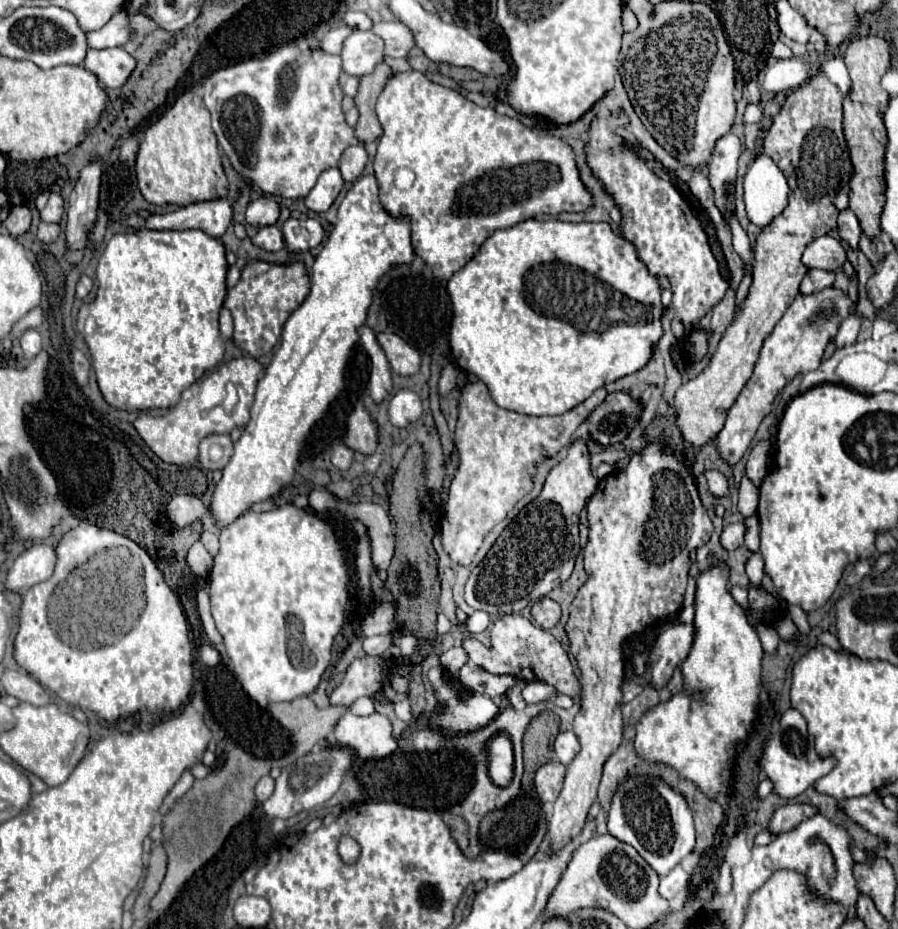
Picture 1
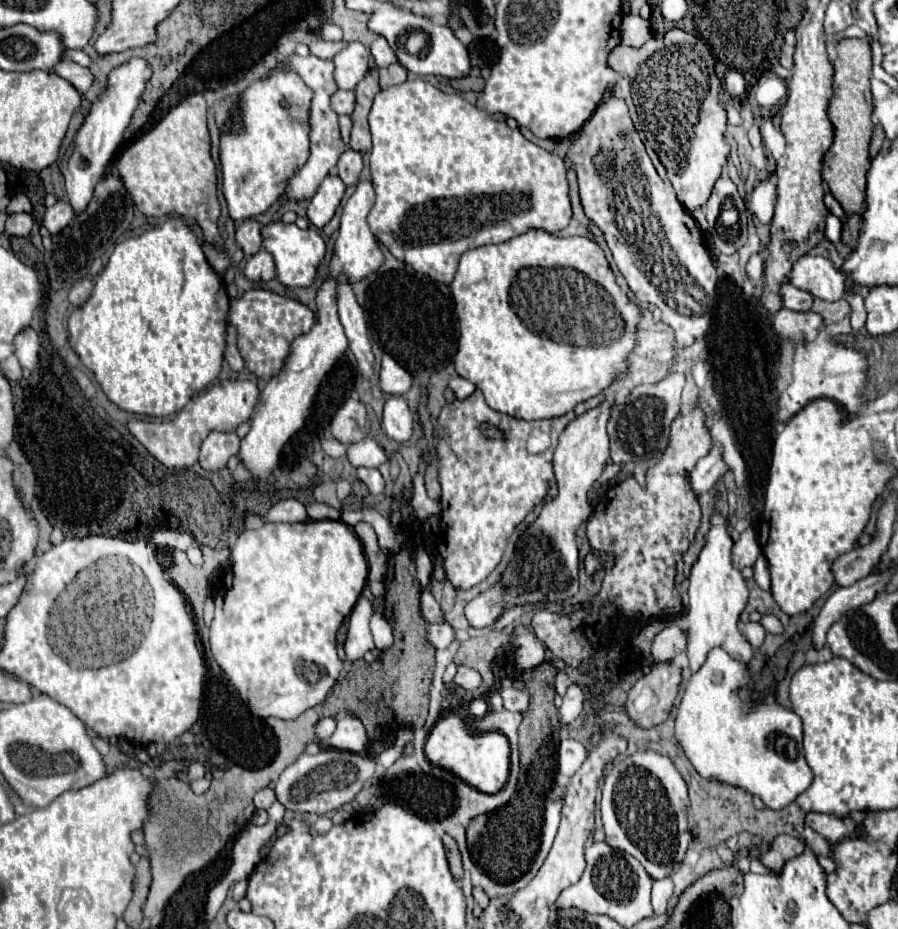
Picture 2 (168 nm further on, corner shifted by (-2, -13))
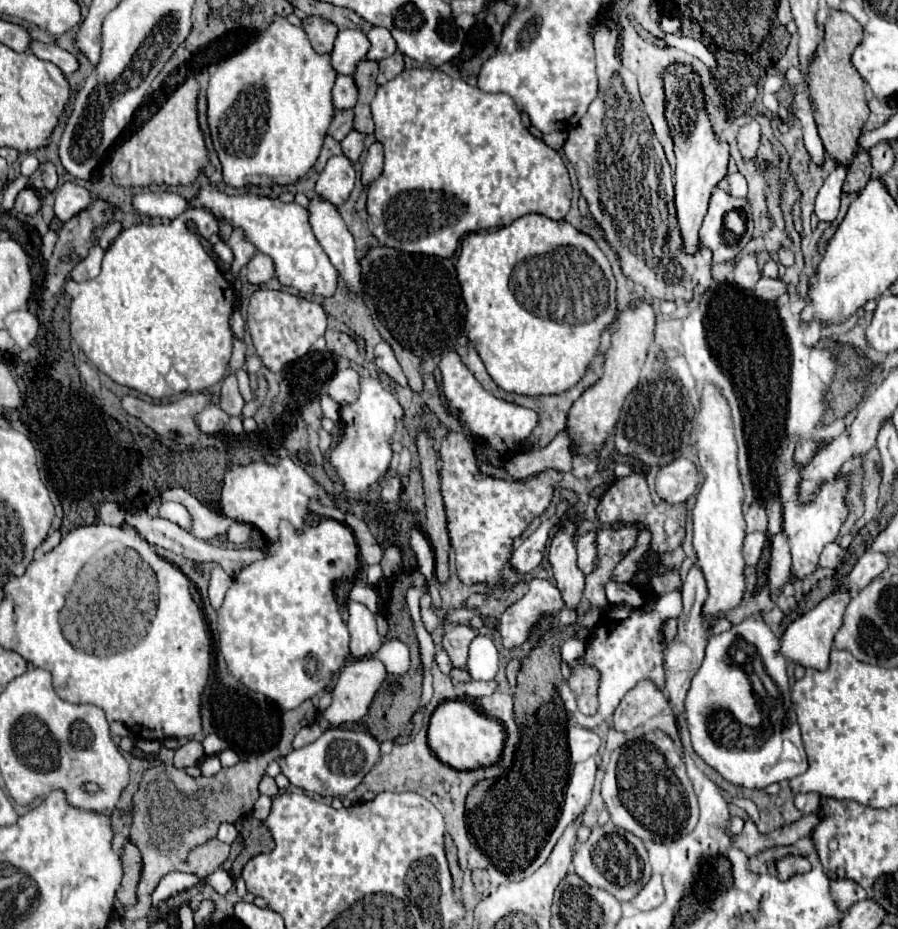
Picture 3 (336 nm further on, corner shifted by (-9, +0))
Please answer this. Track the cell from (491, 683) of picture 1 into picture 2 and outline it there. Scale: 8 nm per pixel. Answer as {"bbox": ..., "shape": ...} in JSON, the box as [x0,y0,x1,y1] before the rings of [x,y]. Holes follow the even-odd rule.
{"bbox":[453,665,483,691],"shape":[[[459,665],[457,675],[455,675],[453,681],[455,681],[459,687],[463,687],[465,691],[475,691],[475,689],[479,689],[481,683],[483,683],[481,675],[479,675],[475,669],[465,667],[465,665]]]}

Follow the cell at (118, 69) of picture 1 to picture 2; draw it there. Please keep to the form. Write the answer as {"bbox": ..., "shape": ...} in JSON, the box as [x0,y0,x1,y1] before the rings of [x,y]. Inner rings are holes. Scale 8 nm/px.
{"bbox":[55,61,93,93],"shape":[[[61,61],[59,67],[55,67],[55,73],[67,79],[81,93],[87,93],[89,87],[93,85],[93,73],[87,67],[81,67],[73,61]]]}

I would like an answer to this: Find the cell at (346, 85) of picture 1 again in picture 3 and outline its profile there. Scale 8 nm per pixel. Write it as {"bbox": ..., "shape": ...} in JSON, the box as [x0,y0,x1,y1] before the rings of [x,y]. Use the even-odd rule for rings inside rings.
{"bbox":[332,76,358,110],"shape":[[[336,76],[332,96],[334,96],[334,106],[338,110],[354,108],[356,100],[358,100],[358,88],[354,86],[352,76]]]}

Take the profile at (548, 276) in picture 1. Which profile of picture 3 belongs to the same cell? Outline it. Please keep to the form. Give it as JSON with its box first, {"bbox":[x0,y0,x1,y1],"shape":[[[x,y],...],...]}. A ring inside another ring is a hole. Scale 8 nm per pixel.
{"bbox":[456,214,616,396],"shape":[[[528,214],[522,216],[518,220],[514,220],[510,226],[504,226],[500,230],[486,230],[486,232],[472,232],[468,234],[462,244],[460,244],[460,254],[458,254],[458,262],[456,262],[456,274],[458,274],[458,282],[462,288],[462,296],[466,302],[466,330],[468,330],[468,338],[472,342],[472,346],[476,348],[476,352],[480,354],[488,374],[494,378],[494,382],[506,390],[506,392],[516,392],[516,394],[526,394],[526,396],[538,396],[538,394],[560,394],[562,390],[568,390],[570,386],[574,386],[574,382],[578,382],[578,378],[582,378],[582,374],[586,372],[586,366],[590,366],[592,358],[596,356],[596,350],[600,346],[600,332],[602,332],[602,310],[608,310],[610,306],[614,308],[616,302],[616,280],[610,268],[610,262],[606,260],[606,256],[602,254],[602,250],[596,246],[596,242],[576,230],[572,224],[560,220],[554,222],[542,214]]]}

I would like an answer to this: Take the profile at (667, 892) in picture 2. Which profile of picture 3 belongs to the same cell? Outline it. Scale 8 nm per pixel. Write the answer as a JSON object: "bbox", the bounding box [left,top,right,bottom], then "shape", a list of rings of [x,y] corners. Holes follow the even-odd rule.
{"bbox":[630,874,664,912],"shape":[[[654,874],[648,884],[630,900],[630,904],[636,908],[636,910],[642,910],[642,912],[648,912],[652,908],[656,908],[658,904],[662,904],[664,900],[664,888],[662,888],[662,880],[658,874]]]}

